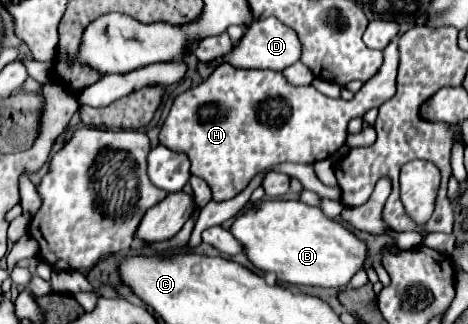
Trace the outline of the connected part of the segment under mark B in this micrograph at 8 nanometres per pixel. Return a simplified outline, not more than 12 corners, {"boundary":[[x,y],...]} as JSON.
{"boundary":[[300,200],[248,206],[230,232],[280,282],[344,288],[368,246]]}

